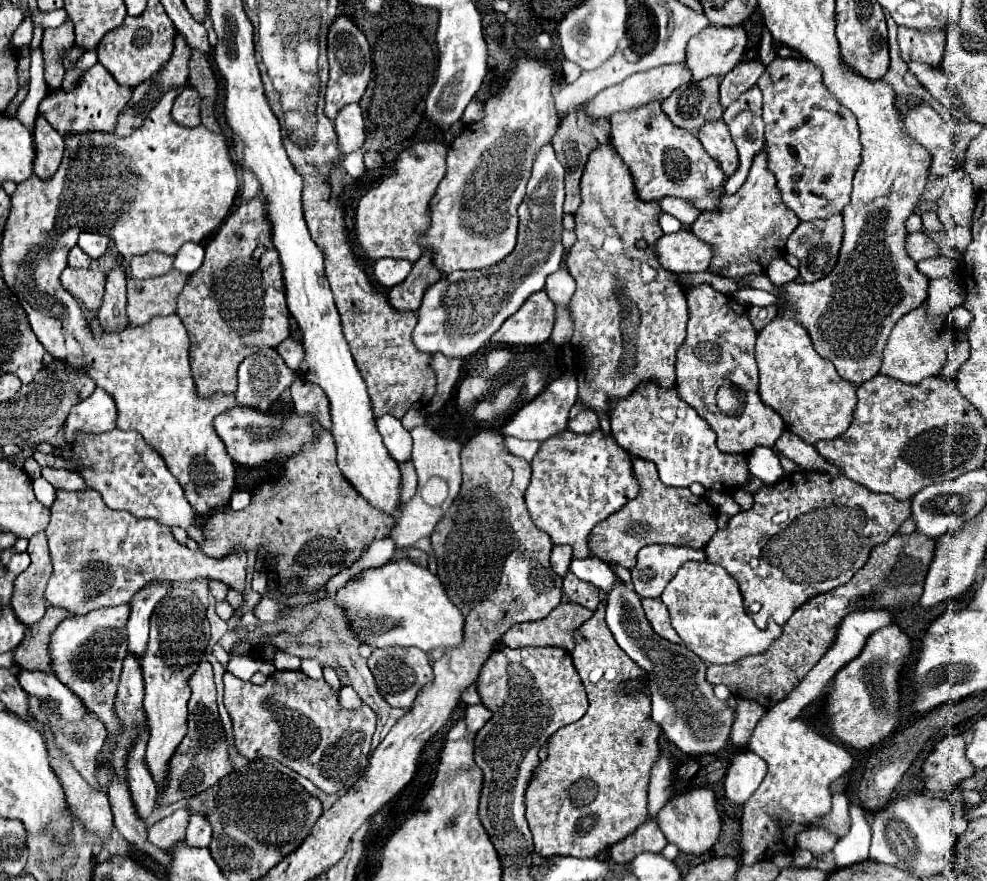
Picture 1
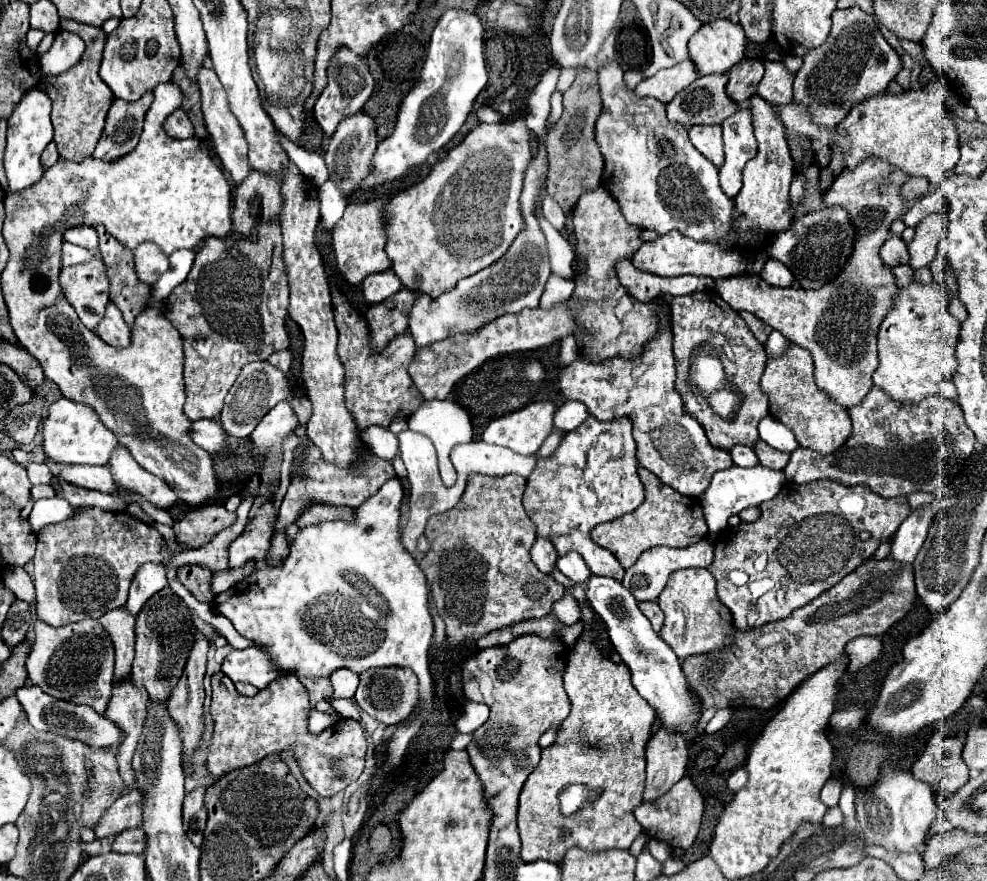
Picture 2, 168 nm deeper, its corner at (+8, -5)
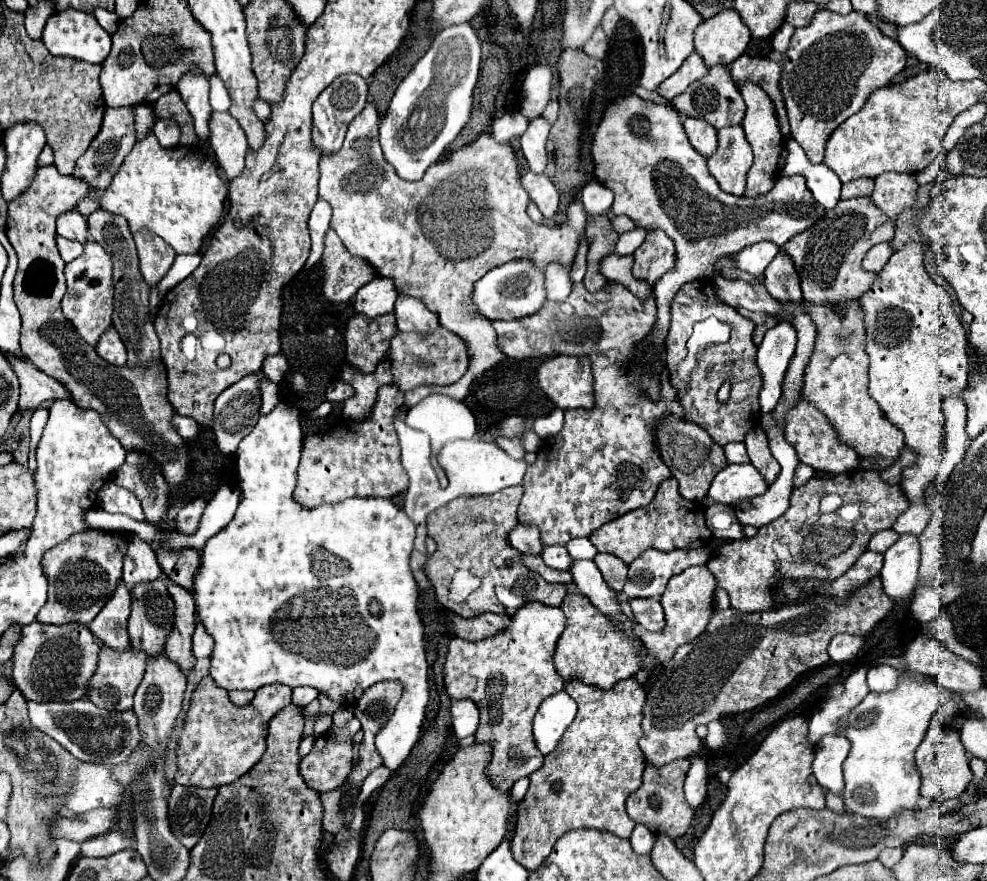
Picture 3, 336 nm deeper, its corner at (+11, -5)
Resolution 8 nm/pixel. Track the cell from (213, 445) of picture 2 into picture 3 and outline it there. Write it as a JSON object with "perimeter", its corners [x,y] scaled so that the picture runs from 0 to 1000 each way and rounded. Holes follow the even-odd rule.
{"perimeter":[[[177,469],[175,476],[173,476],[173,482],[185,498],[198,498],[200,491],[202,491],[202,482],[196,476],[187,473],[187,471],[179,471]]]}

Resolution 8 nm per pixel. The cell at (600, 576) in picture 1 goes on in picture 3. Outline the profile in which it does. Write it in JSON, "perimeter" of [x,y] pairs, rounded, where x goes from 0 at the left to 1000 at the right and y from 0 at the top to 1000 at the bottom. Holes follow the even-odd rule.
{"perimeter":[[[568,619],[550,621],[550,623],[548,623],[548,635],[550,635],[552,641],[558,644],[558,646],[576,646],[576,641],[579,641],[579,632],[576,632],[574,623],[568,621]]]}

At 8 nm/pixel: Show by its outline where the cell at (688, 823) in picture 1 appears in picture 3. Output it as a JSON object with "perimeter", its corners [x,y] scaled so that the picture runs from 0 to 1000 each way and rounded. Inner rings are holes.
{"perimeter":[[[684,862],[682,866],[676,866],[672,871],[660,871],[660,866],[653,864],[651,889],[645,898],[641,898],[635,905],[635,911],[633,911],[637,927],[643,934],[658,939],[664,948],[676,946],[680,952],[690,950],[702,930],[702,918],[696,914],[694,900],[692,900],[692,886],[694,886],[696,873],[698,873],[698,862]]]}

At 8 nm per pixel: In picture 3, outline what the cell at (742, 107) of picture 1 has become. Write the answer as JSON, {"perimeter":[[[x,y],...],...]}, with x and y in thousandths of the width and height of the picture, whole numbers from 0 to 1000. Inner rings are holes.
{"perimeter":[[[735,144],[726,151],[728,165],[724,176],[716,178],[716,192],[728,212],[741,221],[753,221],[757,212],[757,194],[763,187],[763,171],[755,158],[753,144]]]}

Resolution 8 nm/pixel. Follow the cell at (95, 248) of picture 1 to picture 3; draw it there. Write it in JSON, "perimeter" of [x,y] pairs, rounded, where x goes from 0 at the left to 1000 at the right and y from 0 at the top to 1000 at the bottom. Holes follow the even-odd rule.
{"perimeter":[[[66,240],[58,246],[58,264],[68,271],[86,276],[88,274],[88,253],[80,240]]]}

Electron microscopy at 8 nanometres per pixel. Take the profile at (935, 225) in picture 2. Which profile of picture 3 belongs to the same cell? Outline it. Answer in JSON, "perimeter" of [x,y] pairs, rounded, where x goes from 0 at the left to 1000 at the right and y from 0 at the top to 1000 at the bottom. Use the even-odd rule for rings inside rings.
{"perimeter":[[[921,276],[905,287],[899,301],[889,310],[884,326],[870,337],[870,344],[874,348],[876,398],[880,403],[880,448],[891,457],[899,476],[917,491],[917,505],[927,514],[927,528],[917,530],[913,537],[913,555],[923,571],[931,571],[937,553],[947,546],[951,528],[957,521],[959,491],[955,455],[959,451],[972,451],[980,439],[982,410],[978,398],[978,373],[966,353],[964,335],[937,310],[933,276]]]}

